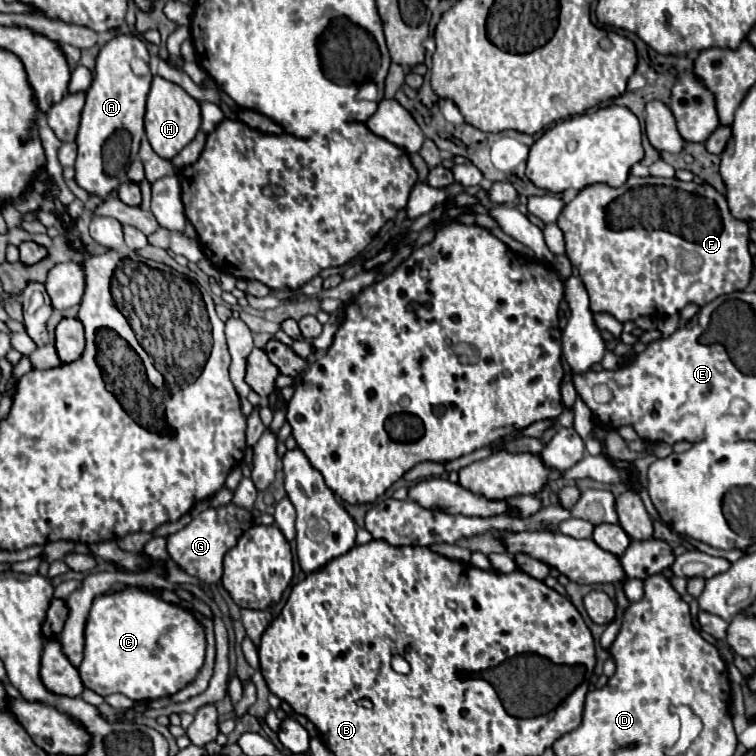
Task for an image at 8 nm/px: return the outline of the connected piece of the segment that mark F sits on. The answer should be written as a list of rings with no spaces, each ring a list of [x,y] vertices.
[[[629,175],[621,187],[611,187],[607,183],[591,185],[567,203],[557,225],[565,235],[567,257],[573,267],[577,267],[589,293],[591,309],[595,313],[611,313],[621,323],[635,321],[641,315],[655,319],[673,315],[687,303],[703,307],[719,295],[745,289],[753,269],[753,261],[747,251],[749,225],[735,219],[725,197],[705,183],[685,183],[675,177],[659,179]]]

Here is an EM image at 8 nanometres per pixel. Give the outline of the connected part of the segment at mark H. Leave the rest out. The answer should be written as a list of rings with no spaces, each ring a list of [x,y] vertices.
[[[153,77],[151,91],[147,95],[147,113],[144,128],[153,151],[163,159],[173,159],[185,145],[189,145],[201,127],[201,107],[183,87],[163,77]]]

